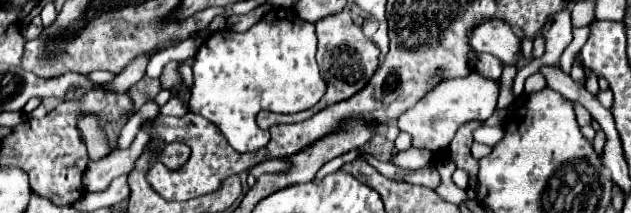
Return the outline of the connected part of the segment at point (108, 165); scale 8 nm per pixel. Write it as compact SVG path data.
M148 120L142 124L134 144L128 148L128 150L120 150L116 154L108 154L106 158L102 160L96 160L96 162L90 162L86 172L84 172L84 186L88 192L102 192L110 186L110 182L120 176L120 174L130 174L130 168L136 160L136 156L142 154L142 148L146 146L148 142L148 132L146 128L152 128L154 126L154 120Z

